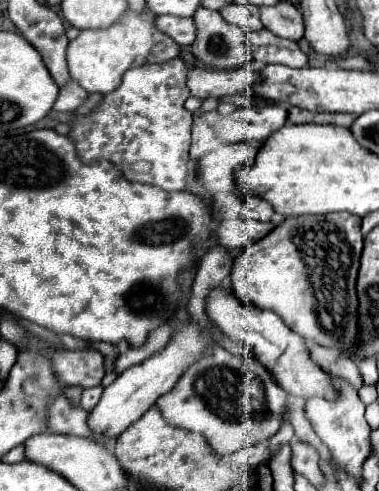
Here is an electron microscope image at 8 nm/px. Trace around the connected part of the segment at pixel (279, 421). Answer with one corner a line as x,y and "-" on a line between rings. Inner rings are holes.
223,347
209,349
155,405
169,425
201,433
217,455
235,453
253,443
265,443
285,421
289,421
295,431
299,431
299,427
311,427
305,419
305,399
277,385
273,375
269,375
257,359
229,353

